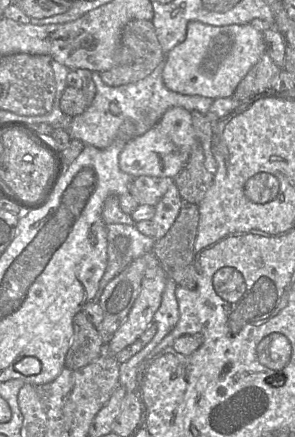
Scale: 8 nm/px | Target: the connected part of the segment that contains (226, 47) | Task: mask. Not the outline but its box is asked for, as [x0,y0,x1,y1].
[163,21,264,98]

